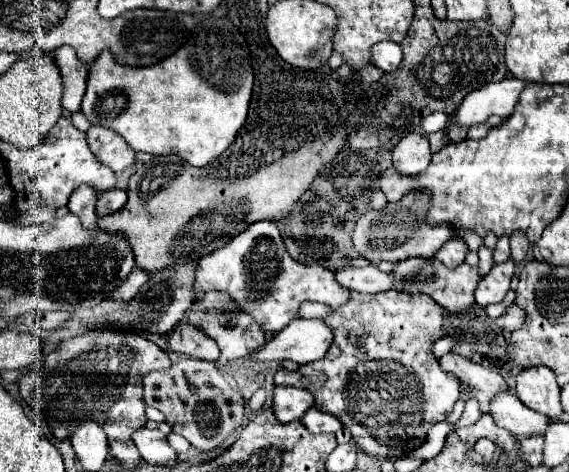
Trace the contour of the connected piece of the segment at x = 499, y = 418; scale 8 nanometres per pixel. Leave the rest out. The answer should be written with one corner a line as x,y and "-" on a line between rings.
511,391
497,393
489,403
489,415
499,427
505,427
513,435
543,435
549,419
529,407

